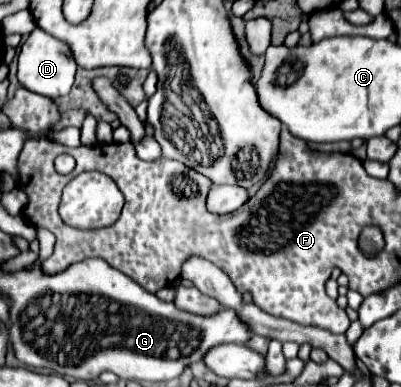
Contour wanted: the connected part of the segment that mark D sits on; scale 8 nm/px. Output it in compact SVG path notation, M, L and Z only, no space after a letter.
M35 27L31 31L31 35L27 37L27 41L21 45L21 53L19 53L19 83L39 95L57 99L61 95L67 95L73 87L75 81L75 71L77 71L77 63L73 57L73 51L69 49L69 45L65 41L59 41L57 37L45 33L43 29Z

